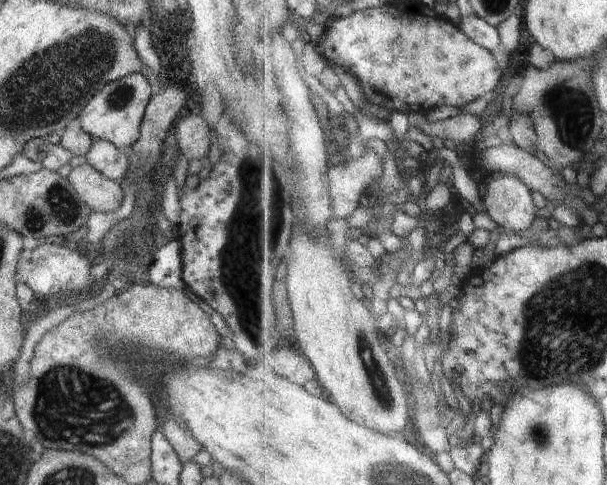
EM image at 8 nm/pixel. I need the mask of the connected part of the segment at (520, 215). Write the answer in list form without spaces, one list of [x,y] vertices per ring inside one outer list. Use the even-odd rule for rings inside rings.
[[[494,173],[484,199],[486,210],[500,228],[517,233],[534,229],[539,209],[530,191],[521,178]]]

